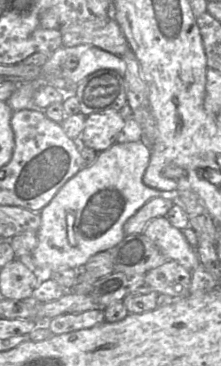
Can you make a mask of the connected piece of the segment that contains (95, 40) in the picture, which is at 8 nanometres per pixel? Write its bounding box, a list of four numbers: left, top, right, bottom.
[62,17,130,57]

